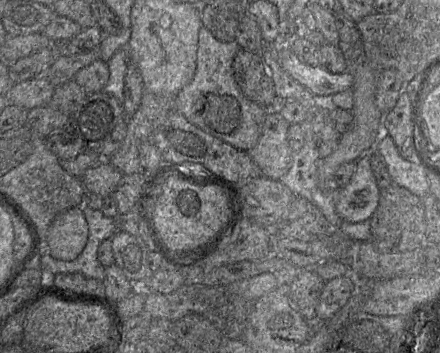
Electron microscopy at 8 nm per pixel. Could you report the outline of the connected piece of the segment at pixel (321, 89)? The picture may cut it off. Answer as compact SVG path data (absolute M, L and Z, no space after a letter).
M291 50L278 52L277 55L282 69L318 99L330 99L334 94L353 87L352 71L330 73L320 66L304 63Z

